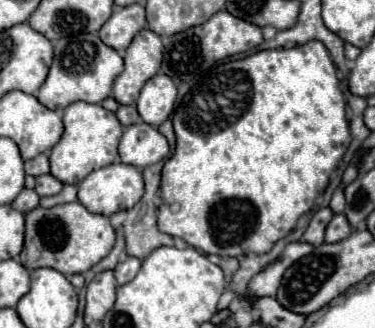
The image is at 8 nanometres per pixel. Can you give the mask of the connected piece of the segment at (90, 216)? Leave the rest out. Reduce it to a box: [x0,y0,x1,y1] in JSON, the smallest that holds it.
[23,203,115,275]

